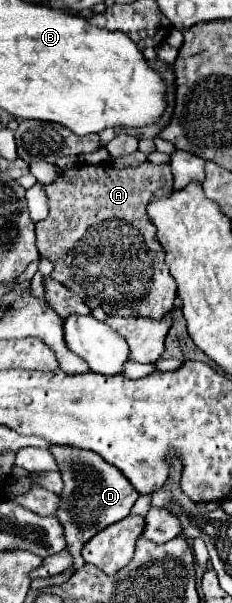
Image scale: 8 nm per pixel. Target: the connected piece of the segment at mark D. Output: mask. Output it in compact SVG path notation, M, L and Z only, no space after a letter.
M50 445L50 453L54 455L60 475L64 479L56 517L60 519L64 527L66 547L70 555L74 557L72 571L76 571L78 567L84 565L84 559L80 553L84 543L88 543L88 539L92 539L98 531L130 515L130 509L140 495L116 467L106 463L94 451L86 451L86 449L78 449L70 445Z

